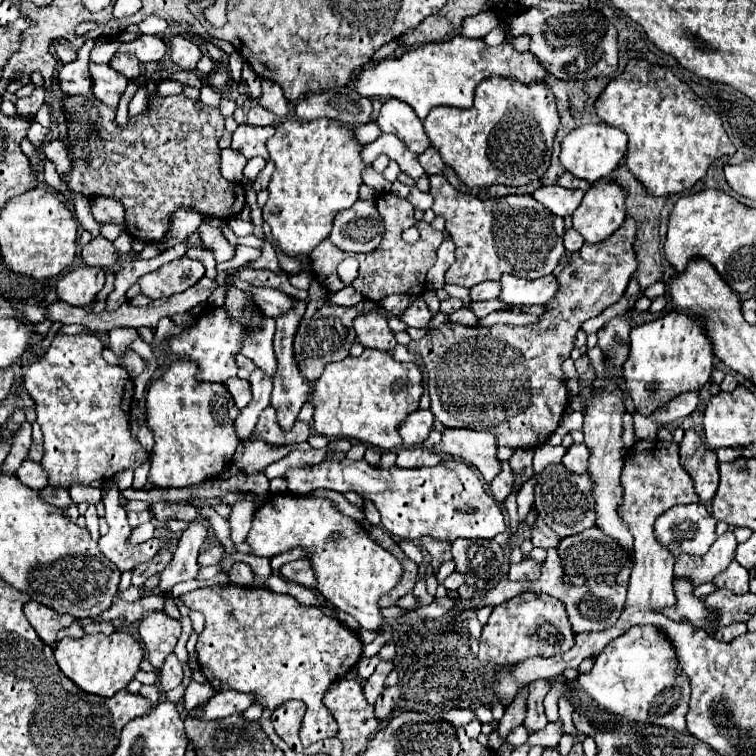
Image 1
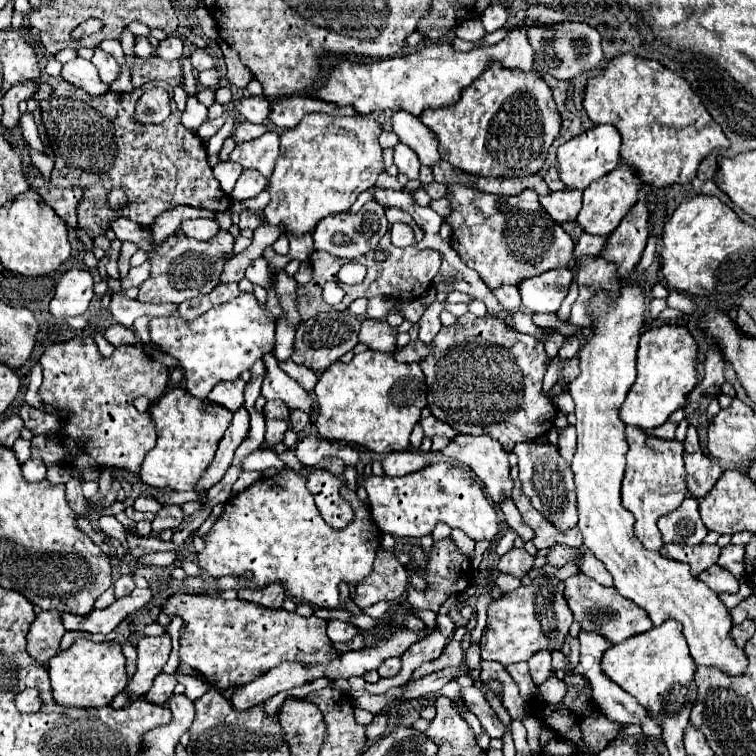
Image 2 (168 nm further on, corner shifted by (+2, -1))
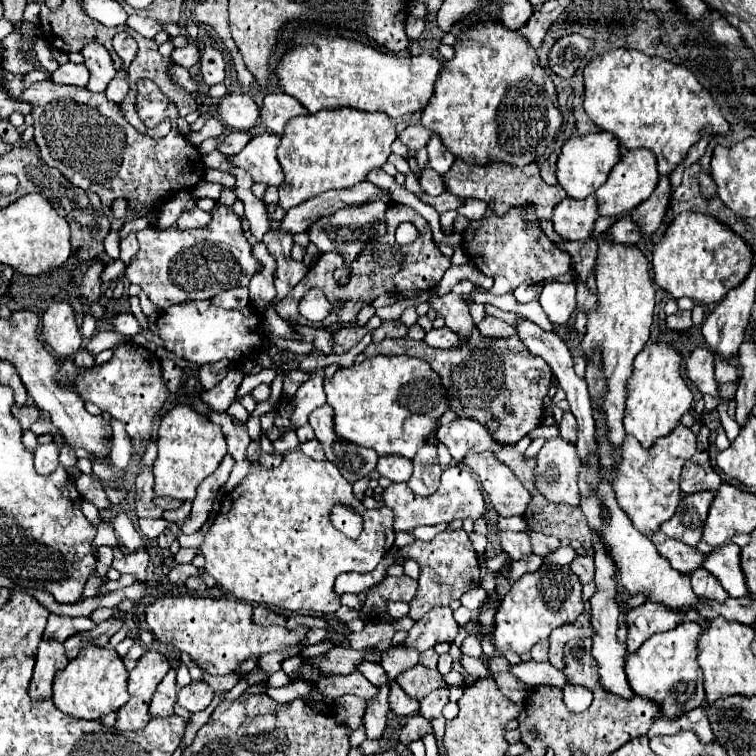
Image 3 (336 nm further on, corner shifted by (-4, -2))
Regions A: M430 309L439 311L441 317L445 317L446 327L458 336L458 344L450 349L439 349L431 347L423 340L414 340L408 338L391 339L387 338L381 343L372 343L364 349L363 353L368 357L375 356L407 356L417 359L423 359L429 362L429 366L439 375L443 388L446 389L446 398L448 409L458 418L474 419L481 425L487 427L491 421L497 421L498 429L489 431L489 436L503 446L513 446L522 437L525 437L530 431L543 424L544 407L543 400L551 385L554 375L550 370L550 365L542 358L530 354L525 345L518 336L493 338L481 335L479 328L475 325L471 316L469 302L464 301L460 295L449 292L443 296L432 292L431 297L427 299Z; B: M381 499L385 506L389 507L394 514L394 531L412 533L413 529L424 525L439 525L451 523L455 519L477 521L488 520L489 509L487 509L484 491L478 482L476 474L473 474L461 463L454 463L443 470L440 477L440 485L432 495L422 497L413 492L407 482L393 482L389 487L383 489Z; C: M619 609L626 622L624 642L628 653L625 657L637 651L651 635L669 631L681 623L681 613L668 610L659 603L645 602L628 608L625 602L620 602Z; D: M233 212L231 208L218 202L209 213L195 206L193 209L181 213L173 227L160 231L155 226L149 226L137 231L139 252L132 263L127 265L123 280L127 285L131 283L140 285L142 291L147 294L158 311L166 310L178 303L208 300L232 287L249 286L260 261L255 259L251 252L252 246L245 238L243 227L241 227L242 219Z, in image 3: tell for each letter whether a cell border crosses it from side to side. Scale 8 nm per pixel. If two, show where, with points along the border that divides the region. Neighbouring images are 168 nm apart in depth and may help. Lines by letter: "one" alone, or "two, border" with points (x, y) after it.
A: one
B: one
C: one
D: two, border (210, 212), (211, 221), (200, 229), (181, 230), (175, 227)

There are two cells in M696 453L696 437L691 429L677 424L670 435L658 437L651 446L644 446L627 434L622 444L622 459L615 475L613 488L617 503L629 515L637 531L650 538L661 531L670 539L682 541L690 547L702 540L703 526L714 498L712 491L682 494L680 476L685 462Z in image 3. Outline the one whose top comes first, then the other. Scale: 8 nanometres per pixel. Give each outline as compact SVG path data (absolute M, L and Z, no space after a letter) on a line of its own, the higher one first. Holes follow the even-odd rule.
M677 424L670 435L658 437L651 446L644 446L627 434L622 444L622 459L615 475L613 488L617 503L629 515L637 531L650 538L659 531L681 503L680 476L685 462L696 453L696 437L691 429Z
M712 491L684 494L675 515L661 525L660 531L670 539L696 547L702 540L703 526L713 498Z

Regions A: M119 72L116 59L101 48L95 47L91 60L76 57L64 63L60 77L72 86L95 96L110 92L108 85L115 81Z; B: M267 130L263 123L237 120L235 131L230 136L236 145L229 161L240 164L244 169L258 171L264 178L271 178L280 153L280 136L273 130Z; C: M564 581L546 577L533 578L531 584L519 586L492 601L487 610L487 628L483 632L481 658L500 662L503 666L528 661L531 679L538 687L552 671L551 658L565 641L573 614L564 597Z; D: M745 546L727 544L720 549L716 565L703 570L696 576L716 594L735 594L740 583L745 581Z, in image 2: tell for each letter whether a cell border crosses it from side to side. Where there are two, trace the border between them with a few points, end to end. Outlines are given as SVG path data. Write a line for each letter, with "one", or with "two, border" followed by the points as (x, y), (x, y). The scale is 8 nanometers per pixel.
A: two, border (90, 60), (98, 77), (107, 85)
B: two, border (268, 131), (253, 139), (236, 144)
C: two, border (552, 653), (548, 649), (539, 649), (528, 661)
D: two, border (715, 565), (726, 569), (740, 582)

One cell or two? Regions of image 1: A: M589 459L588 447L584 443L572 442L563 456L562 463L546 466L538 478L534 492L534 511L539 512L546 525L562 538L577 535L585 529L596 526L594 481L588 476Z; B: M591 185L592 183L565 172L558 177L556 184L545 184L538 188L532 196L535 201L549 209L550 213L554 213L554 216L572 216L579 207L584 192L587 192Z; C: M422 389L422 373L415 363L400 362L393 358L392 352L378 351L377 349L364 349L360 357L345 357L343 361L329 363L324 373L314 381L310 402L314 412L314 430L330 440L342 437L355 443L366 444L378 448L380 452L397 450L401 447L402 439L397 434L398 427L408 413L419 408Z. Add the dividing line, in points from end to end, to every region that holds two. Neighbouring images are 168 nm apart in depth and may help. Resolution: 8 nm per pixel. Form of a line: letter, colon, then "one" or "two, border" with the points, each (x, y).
A: two, border (561, 464), (575, 474), (587, 473)
B: two, border (556, 184), (568, 188), (579, 188), (584, 191)
C: one

